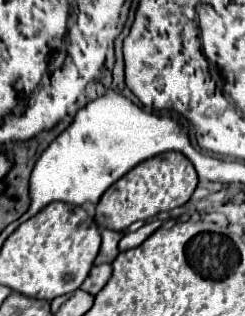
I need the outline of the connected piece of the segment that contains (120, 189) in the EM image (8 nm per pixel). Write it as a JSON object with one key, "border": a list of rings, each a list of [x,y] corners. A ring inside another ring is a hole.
{"border":[[[165,152],[159,156],[153,156],[151,160],[145,160],[137,164],[117,186],[111,186],[97,204],[95,222],[99,228],[109,230],[127,230],[137,220],[149,220],[159,212],[169,212],[177,206],[183,206],[197,186],[197,172],[193,164],[187,160],[187,156],[181,156],[179,152]]]}

